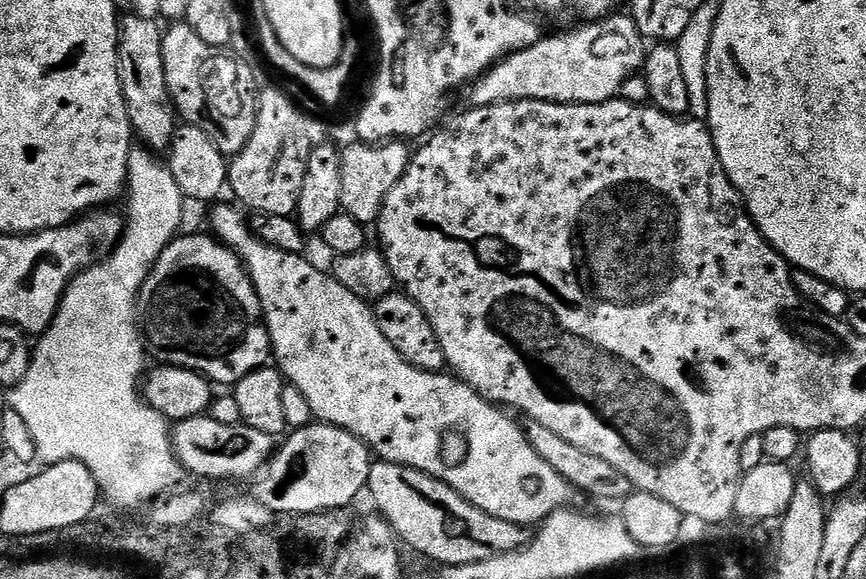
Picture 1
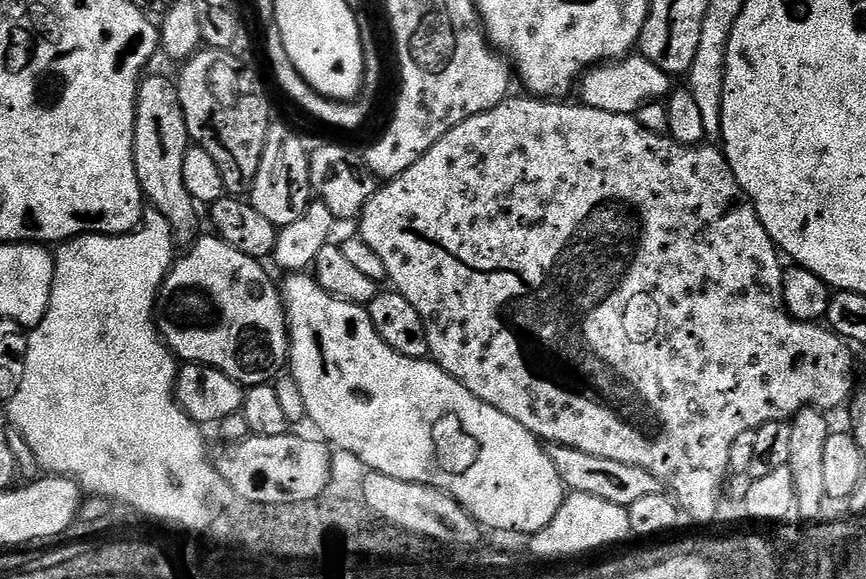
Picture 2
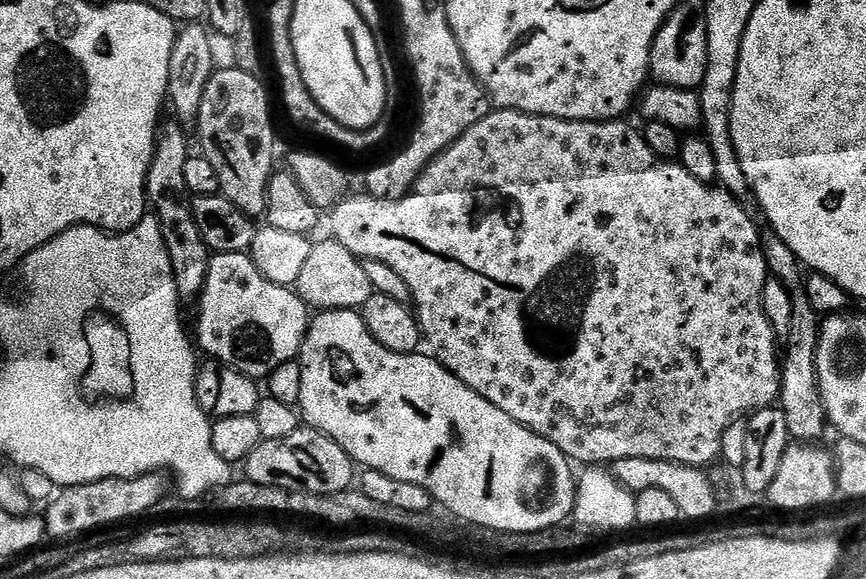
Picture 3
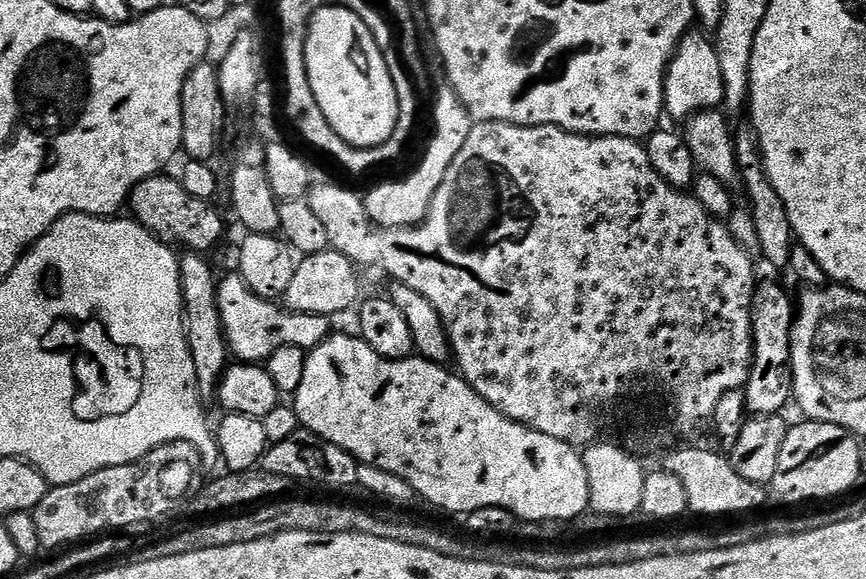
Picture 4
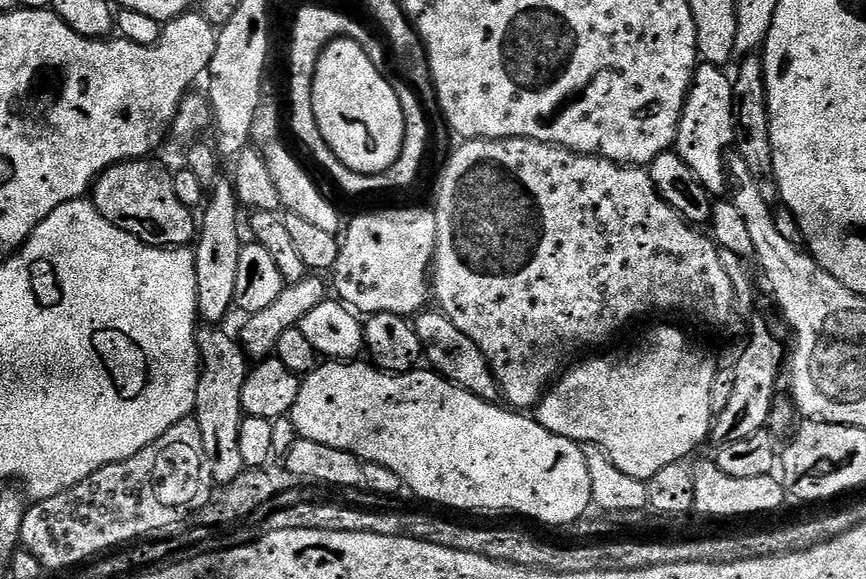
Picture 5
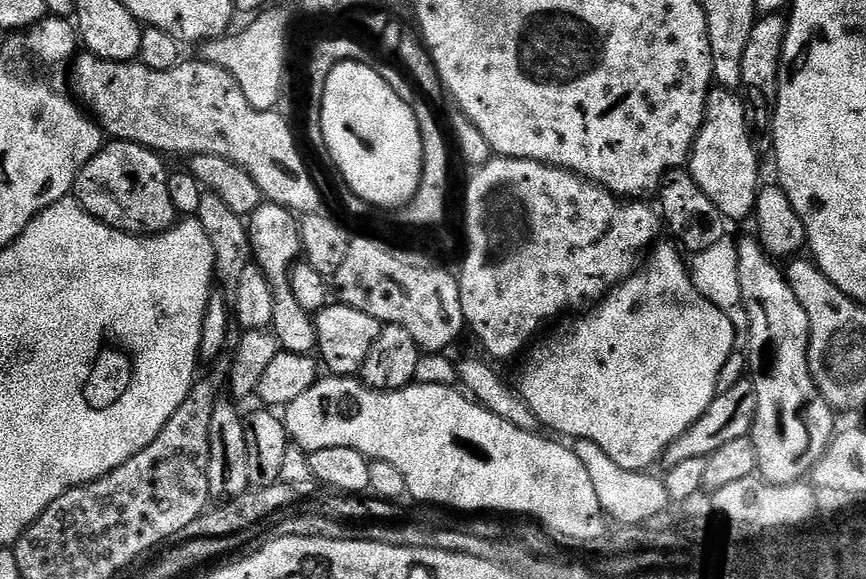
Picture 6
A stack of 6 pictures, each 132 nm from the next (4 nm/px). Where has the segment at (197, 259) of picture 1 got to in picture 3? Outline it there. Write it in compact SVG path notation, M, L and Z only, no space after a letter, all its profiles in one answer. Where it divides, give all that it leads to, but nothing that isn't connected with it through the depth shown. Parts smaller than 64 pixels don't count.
M221 252L213 255L196 306L194 340L199 351L203 355L205 352L205 357L219 360L221 364L230 366L257 382L267 381L272 372L278 370L278 366L299 357L310 323L308 303L292 288L283 288L262 278L248 252Z

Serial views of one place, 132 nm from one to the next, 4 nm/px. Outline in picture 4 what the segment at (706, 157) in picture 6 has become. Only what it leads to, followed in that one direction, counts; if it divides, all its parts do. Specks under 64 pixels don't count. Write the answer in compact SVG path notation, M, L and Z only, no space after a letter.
M689 30L676 48L676 53L668 63L668 72L664 76L664 111L667 119L687 122L697 112L716 110L724 103L724 87L722 86L722 65L718 62L715 43L703 36L703 31Z

